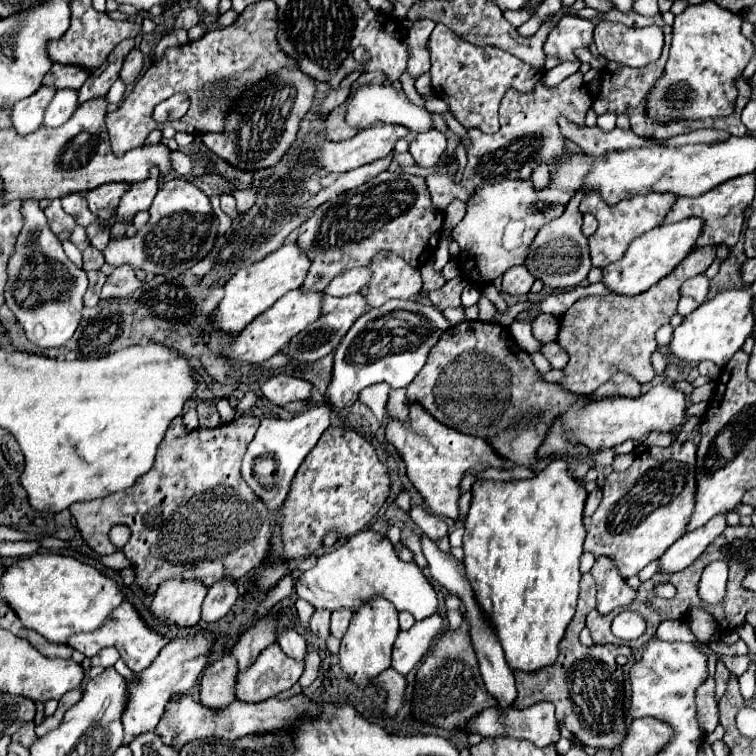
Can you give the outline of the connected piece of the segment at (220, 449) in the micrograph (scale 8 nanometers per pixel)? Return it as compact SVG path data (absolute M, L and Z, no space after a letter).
M177 416L157 450L153 468L131 488L99 500L71 504L69 512L77 522L81 538L91 550L99 554L113 554L117 548L109 542L107 532L113 524L127 524L131 528L131 538L121 552L125 552L125 556L133 562L137 584L147 592L155 592L157 586L169 578L199 578L207 586L223 576L239 580L249 570L261 566L261 500L241 478L241 460L257 428L257 416L241 416L239 420L221 424L217 428L189 430L183 426L183 416Z

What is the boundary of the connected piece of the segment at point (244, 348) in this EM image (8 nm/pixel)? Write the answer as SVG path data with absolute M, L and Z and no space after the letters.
M301 288L287 292L283 298L279 298L269 310L265 310L263 314L259 314L237 338L233 344L229 344L223 354L229 356L231 360L237 362L247 362L247 364L259 364L267 358L271 358L273 354L277 354L293 336L297 336L299 332L303 332L303 328L307 328L309 324L313 324L313 320L319 318L319 310L323 304L323 296L327 296L325 292L305 292Z

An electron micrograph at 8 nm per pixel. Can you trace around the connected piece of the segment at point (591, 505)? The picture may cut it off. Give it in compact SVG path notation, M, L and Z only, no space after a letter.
M599 488L593 490L593 492L589 492L587 502L585 502L585 516L591 516L591 514L597 510L599 500L601 500L601 490L599 490Z

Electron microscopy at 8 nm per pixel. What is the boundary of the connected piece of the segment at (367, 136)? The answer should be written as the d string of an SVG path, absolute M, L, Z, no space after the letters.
M375 124L371 128L361 130L359 134L355 134L349 140L343 142L325 142L323 150L319 154L319 166L327 172L347 172L353 168L359 168L363 164L369 164L373 160L385 158L397 144L399 138L405 138L409 132L407 128L403 128L401 124Z

